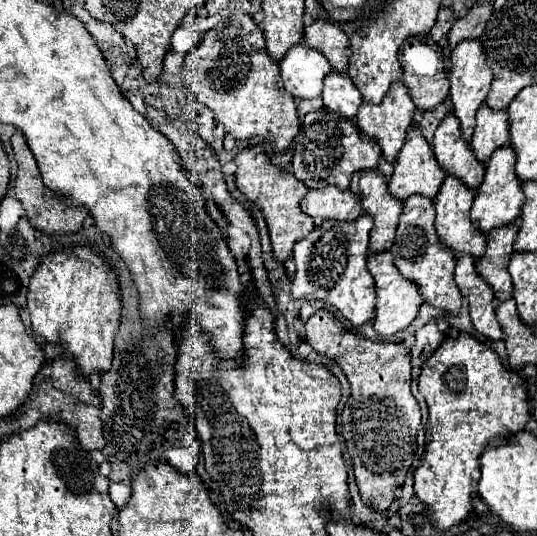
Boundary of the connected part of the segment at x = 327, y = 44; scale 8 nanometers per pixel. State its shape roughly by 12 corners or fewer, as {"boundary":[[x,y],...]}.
{"boundary":[[327,21],[305,27],[305,45],[337,73],[349,65],[349,37]]}

